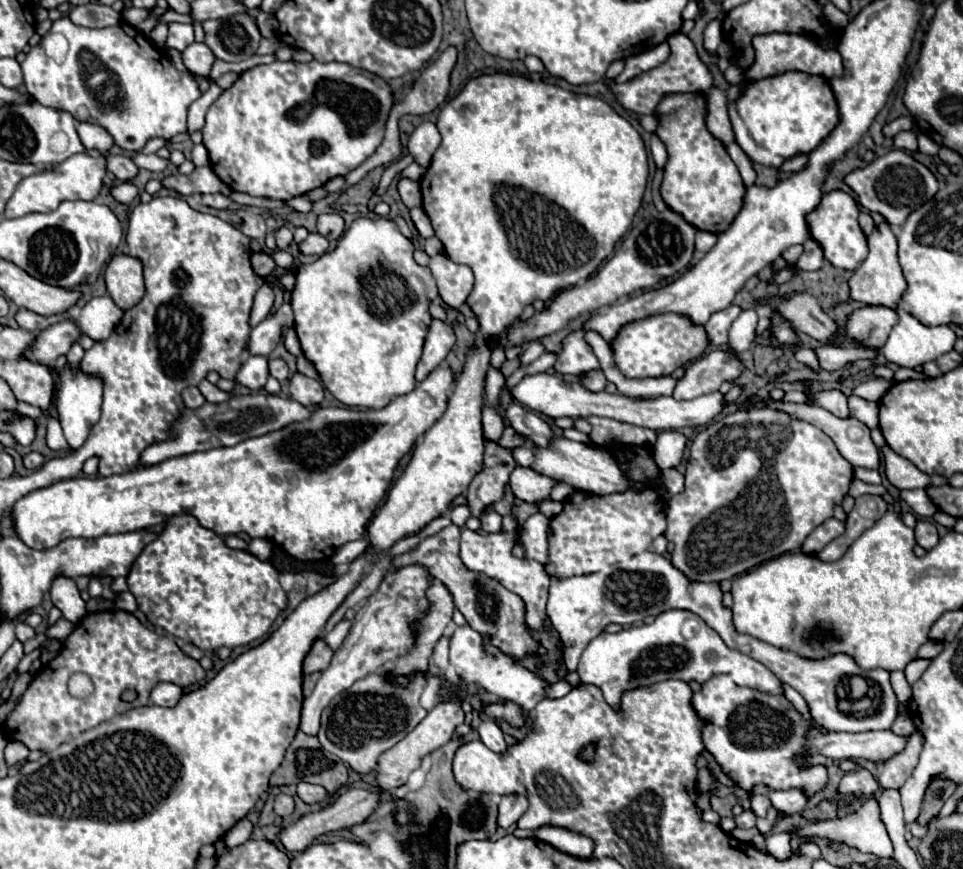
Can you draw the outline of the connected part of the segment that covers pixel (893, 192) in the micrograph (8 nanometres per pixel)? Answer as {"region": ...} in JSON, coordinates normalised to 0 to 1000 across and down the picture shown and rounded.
{"region":[[[926,171],[924,176],[908,183],[903,190],[885,197],[879,201],[879,211],[889,220],[899,243],[914,245],[924,259],[937,259],[949,241],[960,236],[974,220],[970,199],[937,171]]]}

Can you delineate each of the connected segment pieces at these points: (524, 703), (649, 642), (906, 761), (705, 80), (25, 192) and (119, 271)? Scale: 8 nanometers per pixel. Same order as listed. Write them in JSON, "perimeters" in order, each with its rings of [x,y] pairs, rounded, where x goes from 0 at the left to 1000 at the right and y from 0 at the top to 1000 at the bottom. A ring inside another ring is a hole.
{"perimeters":[[[[486,717],[480,719],[480,722],[469,719],[467,726],[463,724],[461,731],[467,735],[467,765],[471,768],[476,781],[480,784],[480,788],[496,786],[507,797],[511,797],[511,800],[515,800],[519,804],[536,809],[546,820],[550,820],[557,814],[557,809],[561,809],[565,804],[565,797],[569,793],[567,784],[557,772],[550,772],[550,770],[534,763],[519,747],[503,745],[503,740],[498,740],[498,728],[492,726]]],[[[690,703],[677,719],[656,722],[654,726],[646,724],[642,728],[623,728],[611,740],[600,765],[602,784],[621,791],[627,807],[638,818],[644,818],[644,807],[650,795],[673,791],[692,781],[706,781],[712,786],[725,784],[729,788],[748,774],[760,777],[764,788],[771,791],[798,800],[814,797],[810,781],[806,781],[798,768],[768,749],[754,745],[748,731],[744,731],[744,726],[739,726],[725,708],[719,708],[717,703]]],[[[951,841],[941,860],[930,867],[928,871],[924,871],[922,876],[916,878],[916,885],[914,885],[914,892],[912,892],[912,901],[914,906],[918,908],[935,908],[939,903],[939,899],[943,896],[943,892],[947,892],[951,878],[953,878],[953,869],[957,864],[957,857],[960,857],[960,850],[957,846]]],[[[700,38],[698,43],[694,43],[694,52],[698,54],[698,61],[690,75],[685,75],[673,84],[667,84],[667,86],[650,93],[646,98],[640,96],[638,91],[627,91],[627,96],[636,102],[638,112],[642,114],[642,119],[648,125],[654,125],[654,128],[665,130],[665,132],[677,132],[681,125],[681,119],[685,116],[685,112],[690,107],[696,107],[696,105],[723,105],[723,107],[727,107],[727,105],[733,105],[739,100],[741,89],[739,89],[737,79],[727,70],[714,40]]],[[[91,176],[75,178],[71,188],[54,190],[54,194],[46,194],[44,199],[35,199],[31,204],[23,206],[17,213],[12,227],[8,229],[8,234],[4,238],[4,250],[17,252],[17,250],[23,250],[23,247],[29,247],[29,245],[52,245],[64,231],[77,231],[77,229],[96,231],[104,222],[108,199],[110,199],[108,181],[98,183]]],[[[118,293],[108,314],[110,333],[116,346],[127,356],[139,353],[150,342],[150,319],[143,298],[135,293]]]]}

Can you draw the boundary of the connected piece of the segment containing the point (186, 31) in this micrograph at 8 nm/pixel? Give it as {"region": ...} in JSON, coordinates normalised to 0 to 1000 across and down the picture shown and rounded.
{"region":[[[177,26],[174,43],[172,43],[172,56],[191,59],[199,47],[201,47],[201,33],[199,33],[199,29]]]}

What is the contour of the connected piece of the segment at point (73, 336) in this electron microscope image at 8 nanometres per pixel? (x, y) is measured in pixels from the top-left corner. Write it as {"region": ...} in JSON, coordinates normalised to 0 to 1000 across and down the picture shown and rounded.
{"region":[[[71,367],[62,369],[37,383],[35,392],[27,402],[27,413],[44,418],[44,420],[56,420],[58,411],[69,409],[73,397],[81,390],[83,390],[81,374]]]}

